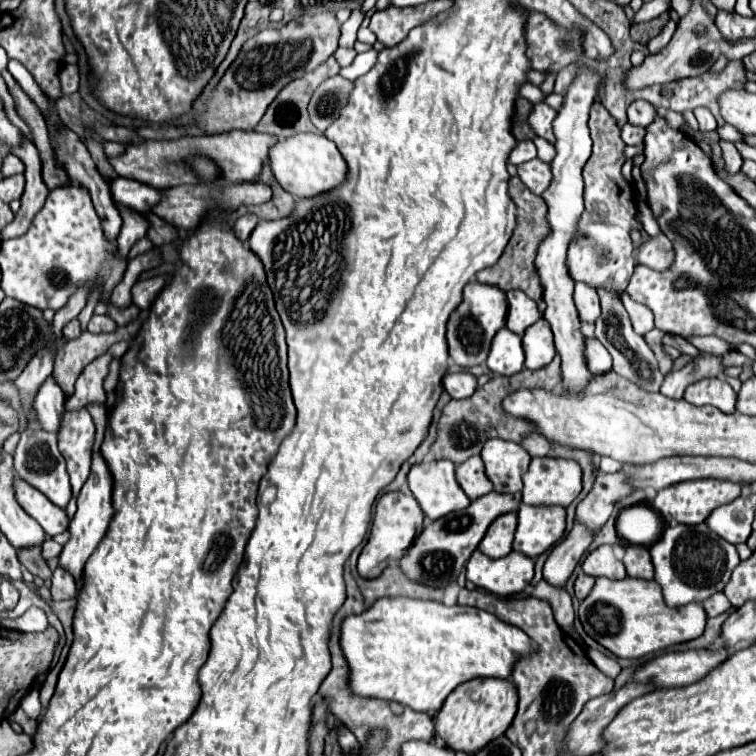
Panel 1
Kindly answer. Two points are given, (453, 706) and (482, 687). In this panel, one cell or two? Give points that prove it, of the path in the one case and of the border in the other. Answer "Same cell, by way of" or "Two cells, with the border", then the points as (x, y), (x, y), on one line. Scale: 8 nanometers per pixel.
Same cell, by way of (464, 702)

